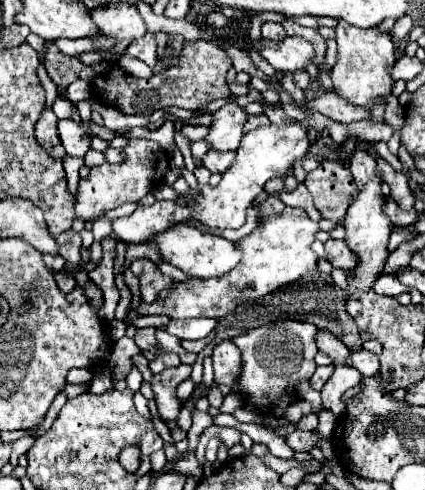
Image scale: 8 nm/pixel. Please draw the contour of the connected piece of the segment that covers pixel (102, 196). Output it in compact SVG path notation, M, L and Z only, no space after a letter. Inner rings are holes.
M131 138L129 144L123 148L127 154L127 160L123 164L103 164L91 168L89 176L79 182L77 188L77 198L75 198L75 218L81 218L83 222L93 222L105 212L125 204L125 202L139 202L145 194L151 192L153 184L159 182L167 168L169 162L165 158L165 150L153 142L153 140L139 140Z

